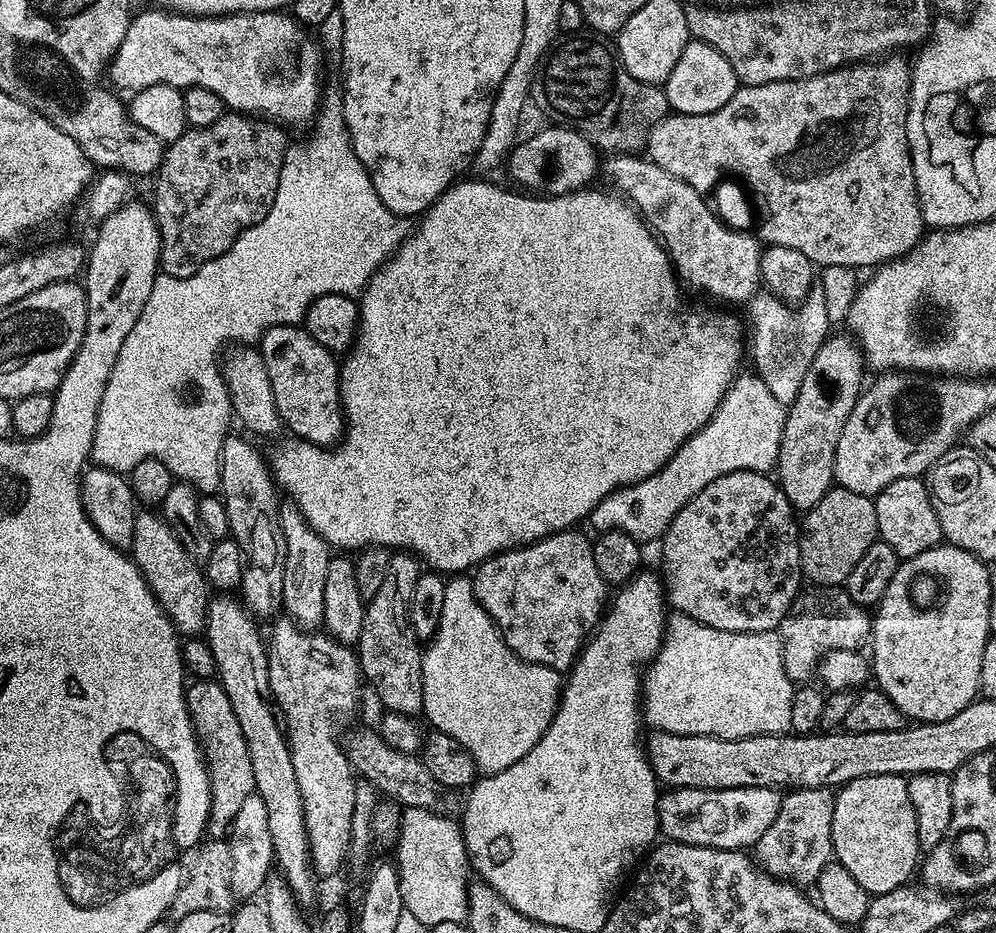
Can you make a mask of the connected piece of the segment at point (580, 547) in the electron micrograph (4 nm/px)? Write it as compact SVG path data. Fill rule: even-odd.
M580 530L555 532L524 548L511 548L509 552L490 557L475 569L472 589L486 615L495 622L509 652L526 664L539 664L553 670L568 670L577 663L584 639L597 631L606 612L606 585L602 574L598 574L592 544Z

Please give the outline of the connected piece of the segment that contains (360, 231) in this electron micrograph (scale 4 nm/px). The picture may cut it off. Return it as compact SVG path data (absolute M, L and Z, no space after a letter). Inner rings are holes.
M320 114L315 117L315 124L316 133L309 140L302 141L301 144L293 143L285 154L278 178L278 190L274 194L274 202L270 206L266 218L262 218L262 222L246 229L230 246L230 250L226 250L218 258L206 262L194 274L190 274L186 278L157 275L154 286L150 290L150 298L146 298L146 306L142 306L142 314L138 314L138 322L134 322L134 330L130 330L130 334L126 334L122 348L118 350L118 356L108 375L108 381L102 390L90 453L91 463L95 467L108 468L111 472L128 474L131 473L134 466L138 466L138 462L157 460L166 466L166 470L172 472L177 481L188 483L204 494L215 493L220 487L220 455L224 449L224 441L230 432L228 423L233 423L234 420L232 400L228 396L228 386L220 361L222 356L220 344L226 343L227 340L252 340L252 342L256 342L263 336L265 330L276 324L299 325L313 300L322 294L333 292L334 294L355 297L364 291L369 278L376 273L377 268L395 252L396 247L408 235L410 231L409 221L405 217L396 216L390 210L386 210L386 206L382 206L382 198L378 198L367 170L358 162L358 158L354 154L348 132L344 129L343 119L339 115L323 116Z

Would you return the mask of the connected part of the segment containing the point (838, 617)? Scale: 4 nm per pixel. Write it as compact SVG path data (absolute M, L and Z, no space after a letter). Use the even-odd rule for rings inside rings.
M839 587L825 588L817 591L817 596L811 600L805 594L797 595L796 601L790 606L788 613L784 615L784 620L780 623L778 629L780 641L782 642L782 658L784 659L784 669L786 674L793 682L804 682L812 672L812 667L816 664L816 655L819 652L828 652L835 654L849 650L859 649L859 644L869 639L872 631L873 617L865 605L854 602L847 590L841 590Z

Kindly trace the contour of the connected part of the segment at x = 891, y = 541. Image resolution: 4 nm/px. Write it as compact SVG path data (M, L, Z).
M921 477L898 478L877 492L874 499L879 539L886 541L902 558L917 556L922 554L922 550L930 550L941 543L940 523L932 505L932 493Z

